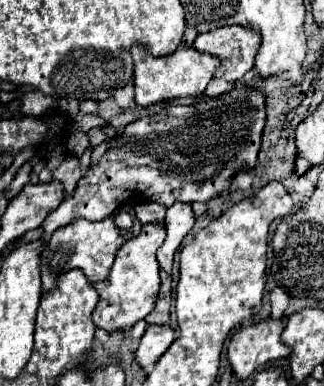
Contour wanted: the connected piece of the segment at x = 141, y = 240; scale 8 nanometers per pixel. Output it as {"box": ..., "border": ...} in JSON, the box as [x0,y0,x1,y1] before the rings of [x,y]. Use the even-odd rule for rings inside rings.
{"box":[93,223,165,331],"border":[[[147,223],[141,233],[131,237],[117,253],[115,263],[109,271],[109,277],[95,283],[95,291],[99,293],[99,303],[93,311],[93,321],[97,327],[105,331],[123,331],[125,327],[133,327],[137,321],[145,319],[153,309],[159,293],[159,263],[155,259],[155,251],[165,241],[165,225],[163,223]]]}

